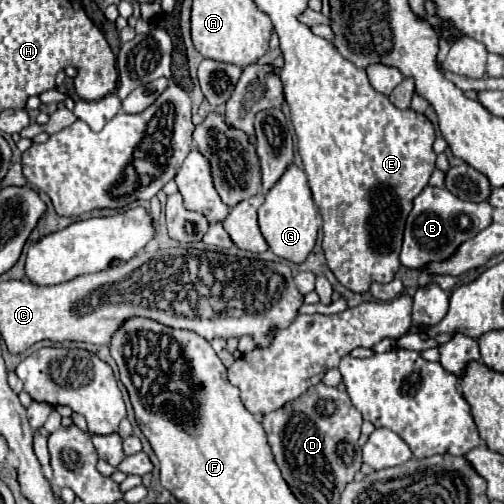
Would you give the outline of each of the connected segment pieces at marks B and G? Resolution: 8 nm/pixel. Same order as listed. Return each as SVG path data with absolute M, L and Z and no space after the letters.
M428 185L414 199L414 207L406 219L404 243L402 243L402 253L400 253L402 265L406 265L410 269L422 269L422 265L426 265L430 261L448 259L462 241L474 237L476 233L480 233L484 227L488 227L492 223L490 213L492 213L490 203L460 201L448 189Z
M290 165L280 181L268 191L264 205L258 209L260 231L274 255L290 263L304 263L316 245L318 235L318 209L312 201L306 173L296 165Z

